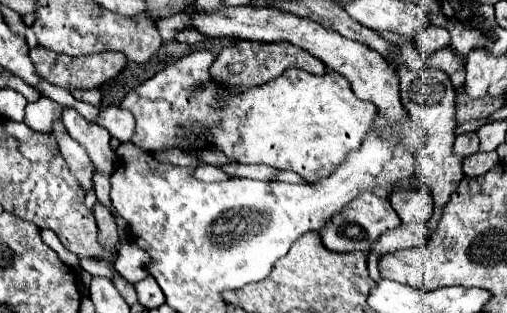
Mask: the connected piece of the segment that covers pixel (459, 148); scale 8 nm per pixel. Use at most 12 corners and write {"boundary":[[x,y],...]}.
{"boundary":[[477,132],[457,136],[453,150],[461,158],[477,154]]}

